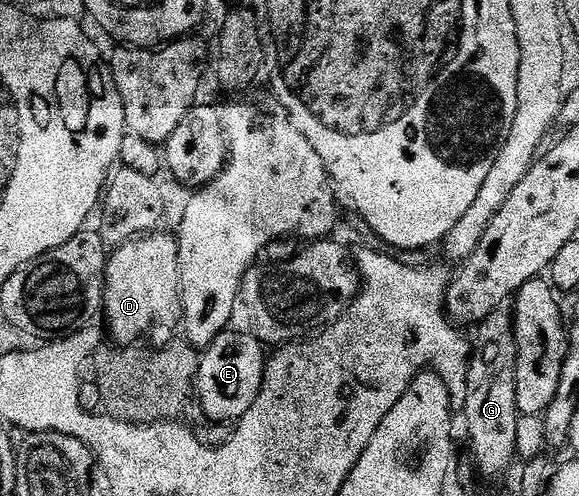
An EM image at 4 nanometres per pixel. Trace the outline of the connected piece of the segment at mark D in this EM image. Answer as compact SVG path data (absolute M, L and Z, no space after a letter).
M154 232L146 234L144 238L135 238L131 242L126 242L124 246L118 246L108 255L105 264L105 297L103 299L103 319L109 325L107 334L110 339L131 339L134 335L139 333L146 333L151 326L152 322L157 322L160 318L165 318L168 314L176 315L181 308L181 288L179 285L179 275L177 272L177 239L172 233L161 234L162 232Z

